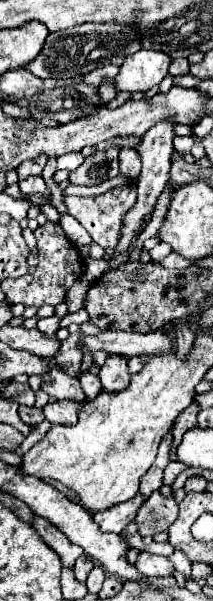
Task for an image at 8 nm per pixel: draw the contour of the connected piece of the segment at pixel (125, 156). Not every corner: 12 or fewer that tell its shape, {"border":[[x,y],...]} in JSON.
{"border":[[137,150],[119,152],[121,174],[139,177],[142,163]]}

